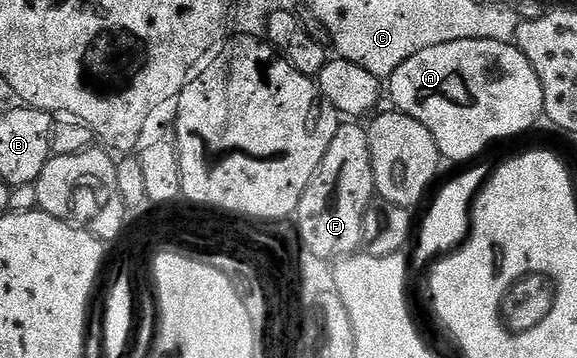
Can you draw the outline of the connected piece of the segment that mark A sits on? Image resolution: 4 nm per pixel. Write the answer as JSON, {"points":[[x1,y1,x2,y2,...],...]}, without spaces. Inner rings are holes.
{"points":[[482,38,481,40,449,40,449,44,433,44,433,48,425,48,425,52,417,52,417,56,409,56,409,60,405,60,405,64,401,64,401,68,397,68,397,72,391,74,389,85,391,85,391,98,395,101,394,109,398,113,413,116,413,120,417,120,417,124,425,124,425,128,429,128,429,136,433,136,440,155,446,161,448,158,451,162,468,161,467,163,470,163,475,160,470,160,470,158,477,157,490,142,499,142,502,138,513,137,514,134,523,134,538,118,544,117,541,80,537,76,537,72,533,72,533,64,529,64,529,60,519,51,518,46,511,42,498,42]]}

